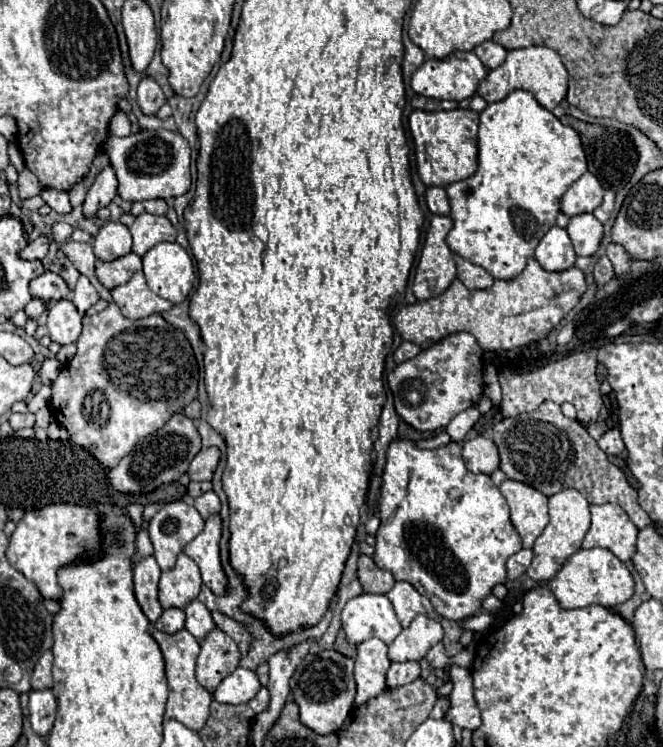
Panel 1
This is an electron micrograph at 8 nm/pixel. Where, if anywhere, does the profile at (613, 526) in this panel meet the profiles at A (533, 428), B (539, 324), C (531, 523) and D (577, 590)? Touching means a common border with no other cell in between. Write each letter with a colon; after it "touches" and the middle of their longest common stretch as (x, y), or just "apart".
A: touches (622, 510)
B: apart
C: apart
D: touches (614, 555)

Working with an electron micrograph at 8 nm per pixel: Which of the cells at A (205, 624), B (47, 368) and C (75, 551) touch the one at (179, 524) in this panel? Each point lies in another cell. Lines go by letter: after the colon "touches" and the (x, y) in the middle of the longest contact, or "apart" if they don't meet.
A: apart
B: apart
C: apart

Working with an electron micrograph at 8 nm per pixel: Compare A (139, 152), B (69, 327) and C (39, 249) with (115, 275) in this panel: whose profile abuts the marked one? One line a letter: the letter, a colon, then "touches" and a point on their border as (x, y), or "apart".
A: apart
B: apart
C: apart

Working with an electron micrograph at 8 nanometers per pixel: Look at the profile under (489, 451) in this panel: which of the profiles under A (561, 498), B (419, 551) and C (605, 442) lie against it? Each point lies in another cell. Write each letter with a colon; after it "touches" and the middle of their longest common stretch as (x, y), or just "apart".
A: apart
B: touches (466, 465)
C: apart

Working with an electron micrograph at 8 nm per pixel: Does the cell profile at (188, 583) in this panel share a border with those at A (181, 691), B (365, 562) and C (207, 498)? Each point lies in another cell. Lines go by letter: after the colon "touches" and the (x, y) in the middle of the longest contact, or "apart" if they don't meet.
A: apart
B: apart
C: apart

